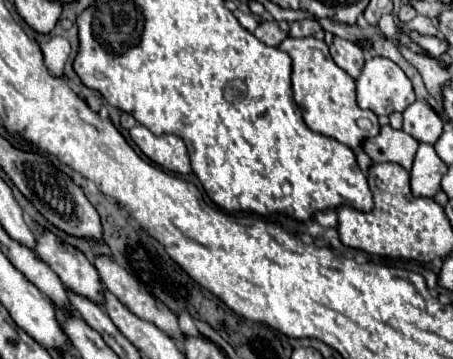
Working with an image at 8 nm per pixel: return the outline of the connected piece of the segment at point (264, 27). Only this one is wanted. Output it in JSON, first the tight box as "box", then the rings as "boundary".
{"box":[253,20,289,46],"boundary":[[[263,20],[253,34],[267,46],[279,46],[289,36],[289,22]]]}

